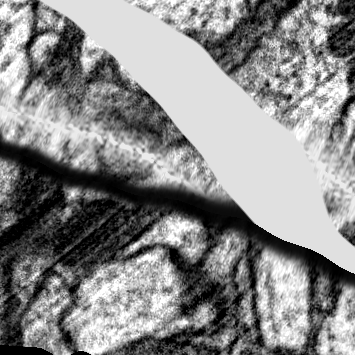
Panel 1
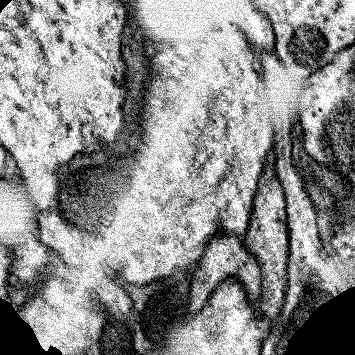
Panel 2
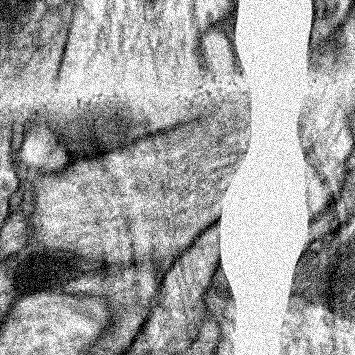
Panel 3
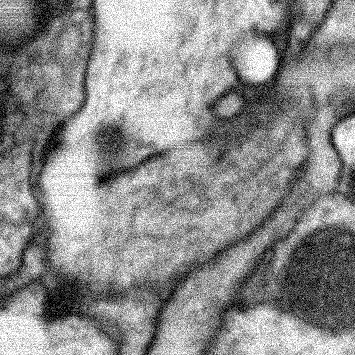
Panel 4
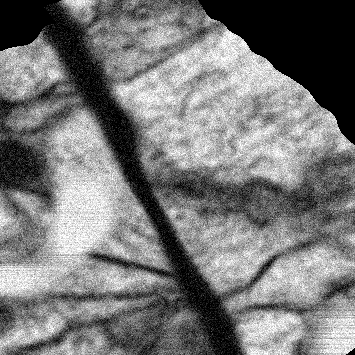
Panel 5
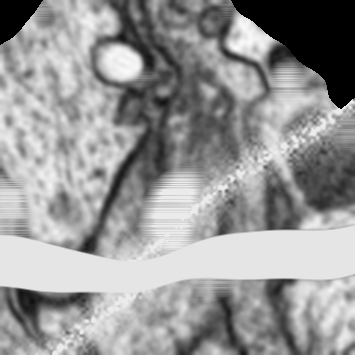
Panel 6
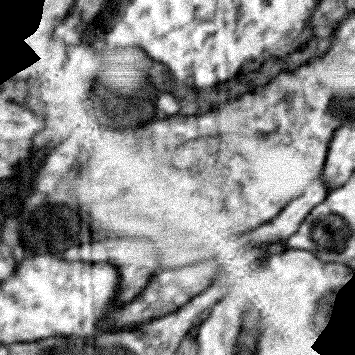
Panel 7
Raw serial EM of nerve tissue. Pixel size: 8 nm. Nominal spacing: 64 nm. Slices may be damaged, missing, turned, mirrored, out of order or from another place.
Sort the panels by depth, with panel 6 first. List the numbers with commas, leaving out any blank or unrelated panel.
6, 4, 3, 5, 2, 7, 1

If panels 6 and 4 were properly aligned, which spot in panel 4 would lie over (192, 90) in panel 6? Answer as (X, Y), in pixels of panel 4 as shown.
(282, 136)

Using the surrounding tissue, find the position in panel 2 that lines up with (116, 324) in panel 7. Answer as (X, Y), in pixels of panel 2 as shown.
(279, 288)

